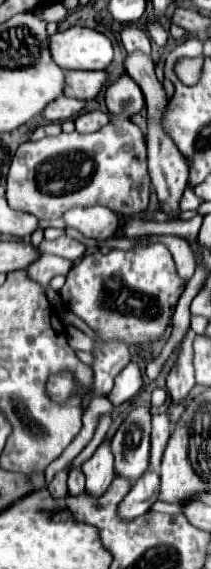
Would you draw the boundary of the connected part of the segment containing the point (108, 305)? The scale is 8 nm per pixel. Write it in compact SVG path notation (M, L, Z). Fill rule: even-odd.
M154 243L134 251L90 251L66 275L60 297L64 307L96 331L100 339L120 339L130 347L138 347L150 345L164 335L182 291L184 281L176 273L170 251Z

